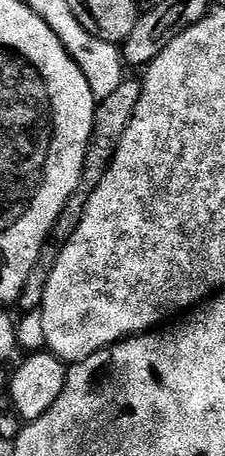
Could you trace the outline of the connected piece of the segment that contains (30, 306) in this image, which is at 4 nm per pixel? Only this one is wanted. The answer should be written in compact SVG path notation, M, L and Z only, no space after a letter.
M127 77L110 96L97 100L92 121L92 133L84 157L84 170L80 173L80 185L76 185L76 193L72 193L72 197L68 197L64 209L56 221L53 241L47 241L44 249L40 249L40 257L28 276L28 285L24 285L24 293L20 293L17 301L16 307L17 310L20 309L19 312L37 311L41 308L44 301L44 289L48 289L48 277L52 277L52 269L56 269L56 261L62 252L62 244L68 242L72 233L76 233L76 225L80 225L80 217L88 205L88 197L92 197L96 185L100 185L104 173L116 157L116 149L120 149L120 141L124 141L124 129L128 129L128 121L132 121L132 113L136 113L136 105L140 105L141 92L141 82L137 78Z

